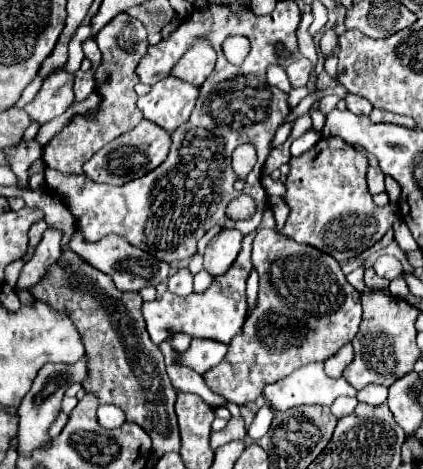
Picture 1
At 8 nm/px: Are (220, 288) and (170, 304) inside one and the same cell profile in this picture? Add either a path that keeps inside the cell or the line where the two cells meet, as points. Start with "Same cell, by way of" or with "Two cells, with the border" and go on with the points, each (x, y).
Same cell, by way of (211, 293)

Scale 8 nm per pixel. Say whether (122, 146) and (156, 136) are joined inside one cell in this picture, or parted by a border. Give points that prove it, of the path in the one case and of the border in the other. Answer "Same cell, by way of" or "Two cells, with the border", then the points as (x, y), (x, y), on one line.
Same cell, by way of (125, 149), (143, 145)

